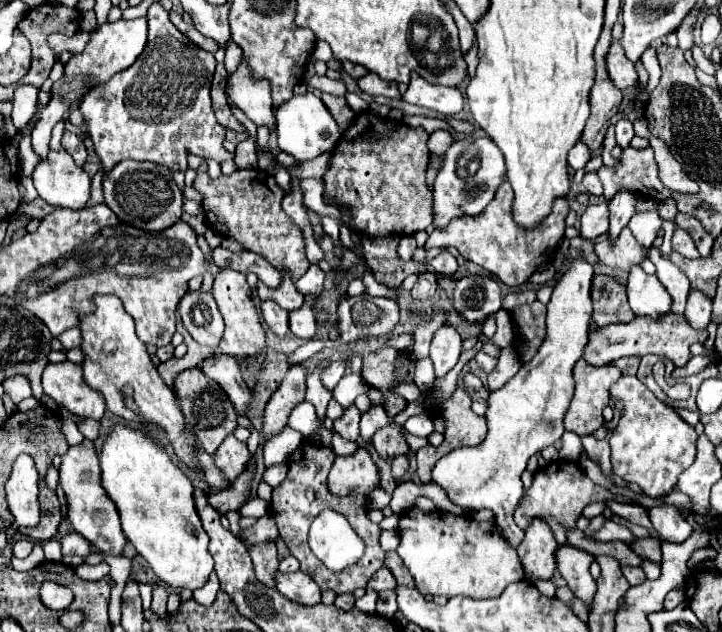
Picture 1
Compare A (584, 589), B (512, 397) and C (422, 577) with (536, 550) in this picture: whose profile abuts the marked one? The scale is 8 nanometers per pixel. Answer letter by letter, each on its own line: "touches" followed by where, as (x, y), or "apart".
A: touches (555, 557)
B: touches (521, 540)
C: touches (521, 563)

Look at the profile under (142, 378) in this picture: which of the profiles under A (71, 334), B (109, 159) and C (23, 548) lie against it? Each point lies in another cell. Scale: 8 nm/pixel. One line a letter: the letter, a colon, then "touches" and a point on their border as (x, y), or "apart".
A: touches (81, 335)
B: apart
C: apart

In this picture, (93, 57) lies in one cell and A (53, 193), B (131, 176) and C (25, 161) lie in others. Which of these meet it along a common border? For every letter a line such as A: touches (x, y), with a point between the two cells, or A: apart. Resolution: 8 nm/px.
A: touches (51, 132)
B: apart
C: touches (33, 148)

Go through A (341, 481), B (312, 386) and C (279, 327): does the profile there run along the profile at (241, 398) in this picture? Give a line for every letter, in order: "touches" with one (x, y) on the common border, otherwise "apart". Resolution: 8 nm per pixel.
A: apart
B: apart
C: apart

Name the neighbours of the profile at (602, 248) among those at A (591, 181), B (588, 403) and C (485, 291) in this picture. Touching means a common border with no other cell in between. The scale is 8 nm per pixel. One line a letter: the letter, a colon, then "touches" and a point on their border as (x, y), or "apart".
A: apart
B: apart
C: apart

